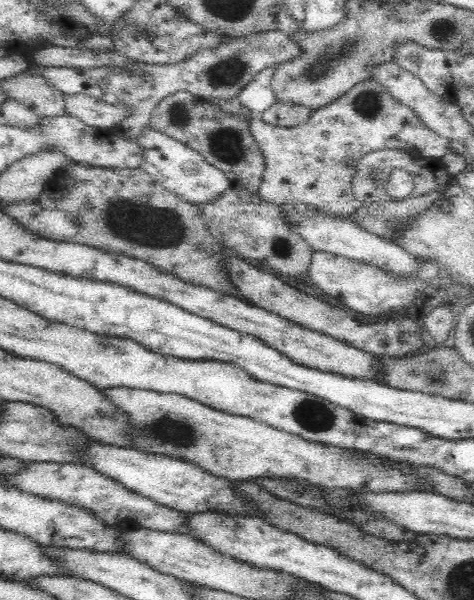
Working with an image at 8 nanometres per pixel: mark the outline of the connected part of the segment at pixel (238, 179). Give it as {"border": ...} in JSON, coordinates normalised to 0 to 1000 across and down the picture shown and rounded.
{"border":[[[373,152],[348,162],[325,178],[323,188],[319,188],[316,210],[321,215],[373,232],[382,240],[409,248],[445,275],[477,288],[487,303],[487,313],[513,315],[530,322],[544,318],[557,293],[559,263],[546,248],[544,237],[538,235],[527,220],[527,200],[511,187],[481,188],[481,185],[468,182],[468,177],[449,175],[443,167],[420,163],[395,152]]]}

